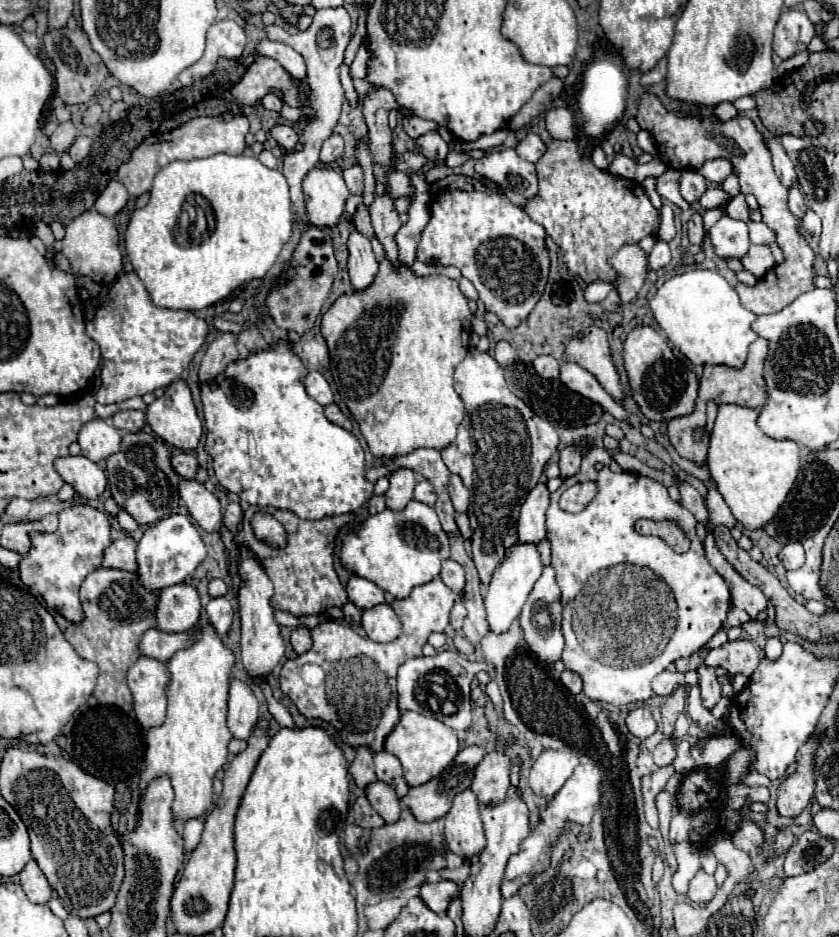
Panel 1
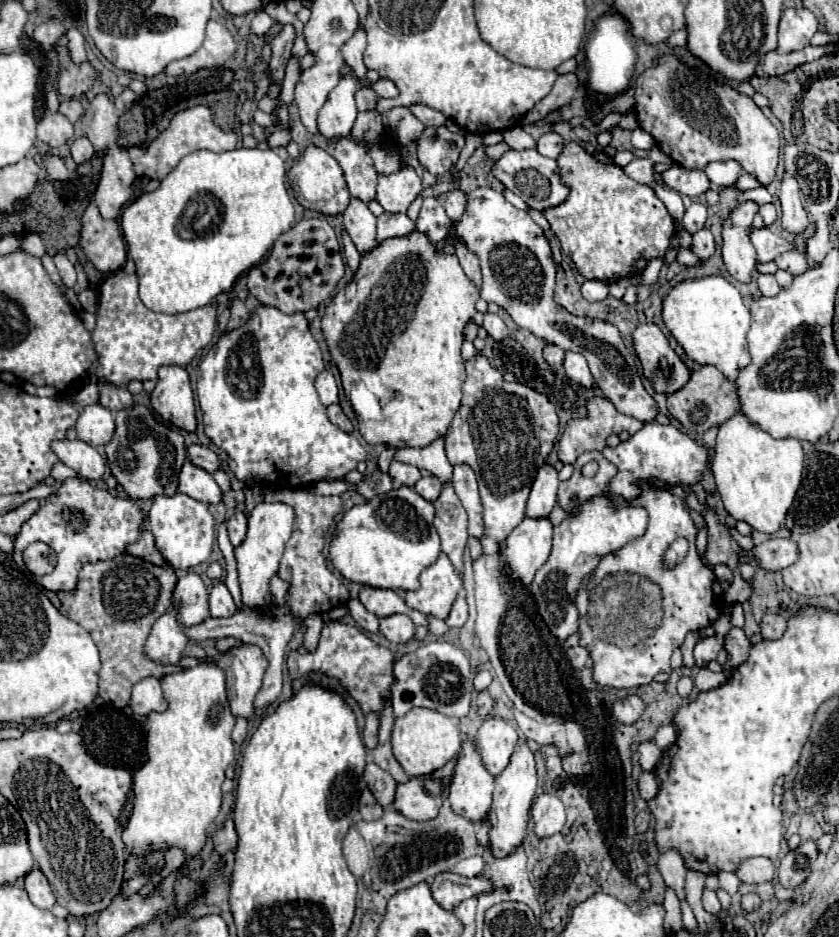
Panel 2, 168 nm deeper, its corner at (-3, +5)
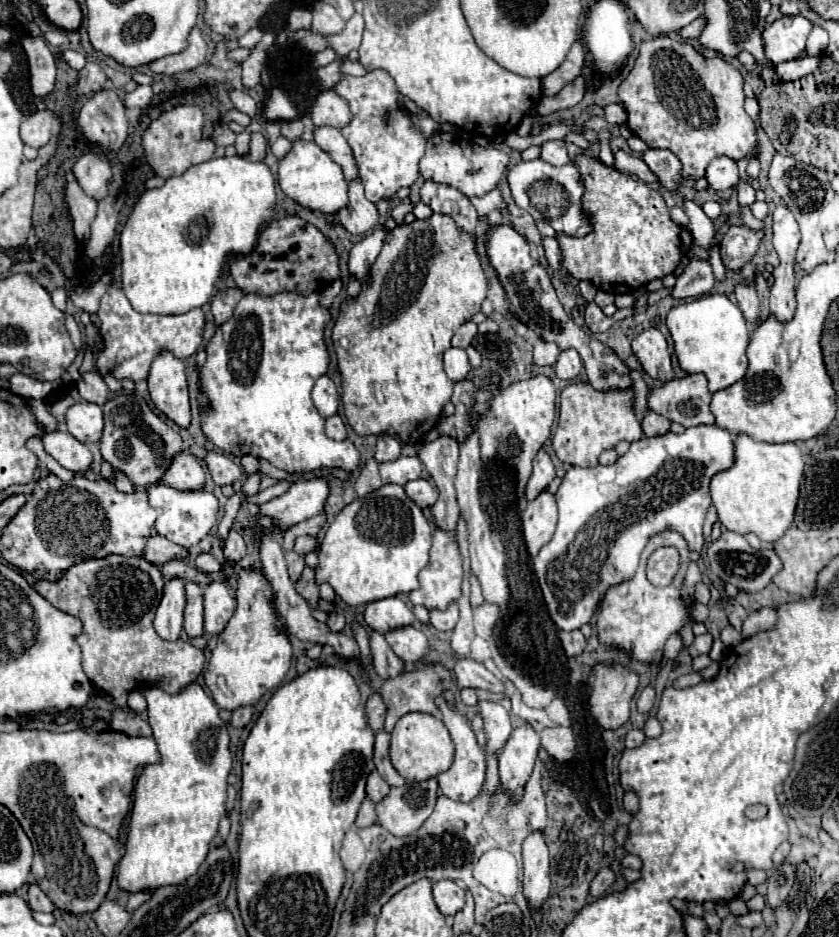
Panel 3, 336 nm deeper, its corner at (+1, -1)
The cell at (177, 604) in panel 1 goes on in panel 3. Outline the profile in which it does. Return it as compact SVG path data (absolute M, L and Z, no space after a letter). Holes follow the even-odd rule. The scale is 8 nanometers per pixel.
M186 582L186 610L184 610L184 630L190 638L204 634L204 608L202 592L196 582Z

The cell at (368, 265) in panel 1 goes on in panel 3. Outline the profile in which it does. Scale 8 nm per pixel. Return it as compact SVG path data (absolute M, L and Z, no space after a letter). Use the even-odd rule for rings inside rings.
M352 182L348 190L348 206L338 212L338 222L354 236L364 236L378 226L380 216L376 206L366 200L360 182Z

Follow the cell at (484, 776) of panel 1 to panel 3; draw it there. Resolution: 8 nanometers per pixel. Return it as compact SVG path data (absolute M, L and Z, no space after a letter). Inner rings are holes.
M480 702L478 710L484 718L484 732L486 732L486 754L500 754L512 734L510 714L496 702Z

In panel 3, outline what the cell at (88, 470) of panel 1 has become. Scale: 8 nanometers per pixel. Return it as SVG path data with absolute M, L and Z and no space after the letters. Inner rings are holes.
M64 430L48 432L42 438L42 444L54 460L58 460L66 470L72 470L74 474L84 474L92 466L92 452L72 434L64 434Z

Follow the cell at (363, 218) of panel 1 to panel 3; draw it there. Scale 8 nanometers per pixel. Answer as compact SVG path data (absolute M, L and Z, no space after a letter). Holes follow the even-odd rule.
M322 126L314 130L314 142L330 154L330 158L342 168L346 182L358 180L358 166L354 162L354 154L350 154L350 144L342 138L340 130L332 126Z

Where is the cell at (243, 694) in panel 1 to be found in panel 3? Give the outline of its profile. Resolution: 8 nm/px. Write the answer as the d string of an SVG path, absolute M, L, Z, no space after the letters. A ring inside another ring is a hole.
M242 570L240 572L240 580L238 580L238 590L236 590L236 612L234 616L230 618L230 622L226 624L224 632L218 636L218 644L216 648L212 650L212 656L208 660L208 666L206 666L206 672L204 672L204 678L206 678L206 686L210 688L212 692L212 698L216 702L218 708L222 710L236 710L240 706L246 706L246 704L256 704L264 692L276 688L282 678L286 676L288 668L290 668L290 660L292 660L292 646L290 646L290 640L286 636L284 630L278 630L274 626L274 612L270 608L270 600L274 598L268 582L264 580L262 574L254 572L254 570Z

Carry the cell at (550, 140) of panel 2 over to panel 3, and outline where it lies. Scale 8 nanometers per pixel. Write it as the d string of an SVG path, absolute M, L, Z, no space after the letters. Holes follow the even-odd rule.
M548 140L548 142L544 142L540 158L544 162L548 162L548 164L554 164L554 166L564 166L564 164L570 162L570 158L566 154L564 140Z

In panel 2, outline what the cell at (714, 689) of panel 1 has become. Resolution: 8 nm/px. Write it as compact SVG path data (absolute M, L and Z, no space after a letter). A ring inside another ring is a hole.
M714 636L710 638L702 638L696 642L694 646L694 660L696 660L696 666L706 666L710 660L716 660L716 654L720 650L720 644Z

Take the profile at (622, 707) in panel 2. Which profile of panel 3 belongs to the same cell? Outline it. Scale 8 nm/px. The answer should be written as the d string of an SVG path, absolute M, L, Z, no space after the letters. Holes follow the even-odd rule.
M598 664L590 676L590 686L592 686L590 712L596 718L596 722L606 730L616 730L622 724L626 724L630 718L630 702L638 688L638 676L630 670L624 670L622 666L608 668L604 664Z

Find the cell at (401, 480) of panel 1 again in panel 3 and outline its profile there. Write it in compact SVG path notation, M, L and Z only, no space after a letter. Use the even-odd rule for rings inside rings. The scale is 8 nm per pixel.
M400 456L394 462L384 462L380 464L380 476L384 484L400 484L406 486L410 480L418 480L422 472L422 464L416 456Z

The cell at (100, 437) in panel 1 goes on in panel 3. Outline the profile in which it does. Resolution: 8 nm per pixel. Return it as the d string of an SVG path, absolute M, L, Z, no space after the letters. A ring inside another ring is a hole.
M90 402L74 404L66 412L66 426L68 426L68 432L84 444L100 442L102 428L104 428L102 408Z

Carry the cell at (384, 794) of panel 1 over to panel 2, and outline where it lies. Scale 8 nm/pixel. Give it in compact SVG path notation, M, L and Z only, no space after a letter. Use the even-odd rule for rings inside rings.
M370 762L364 770L366 774L366 784L370 788L370 792L376 796L376 800L388 808L394 802L394 794L396 794L396 780L382 768L378 768L374 762Z

